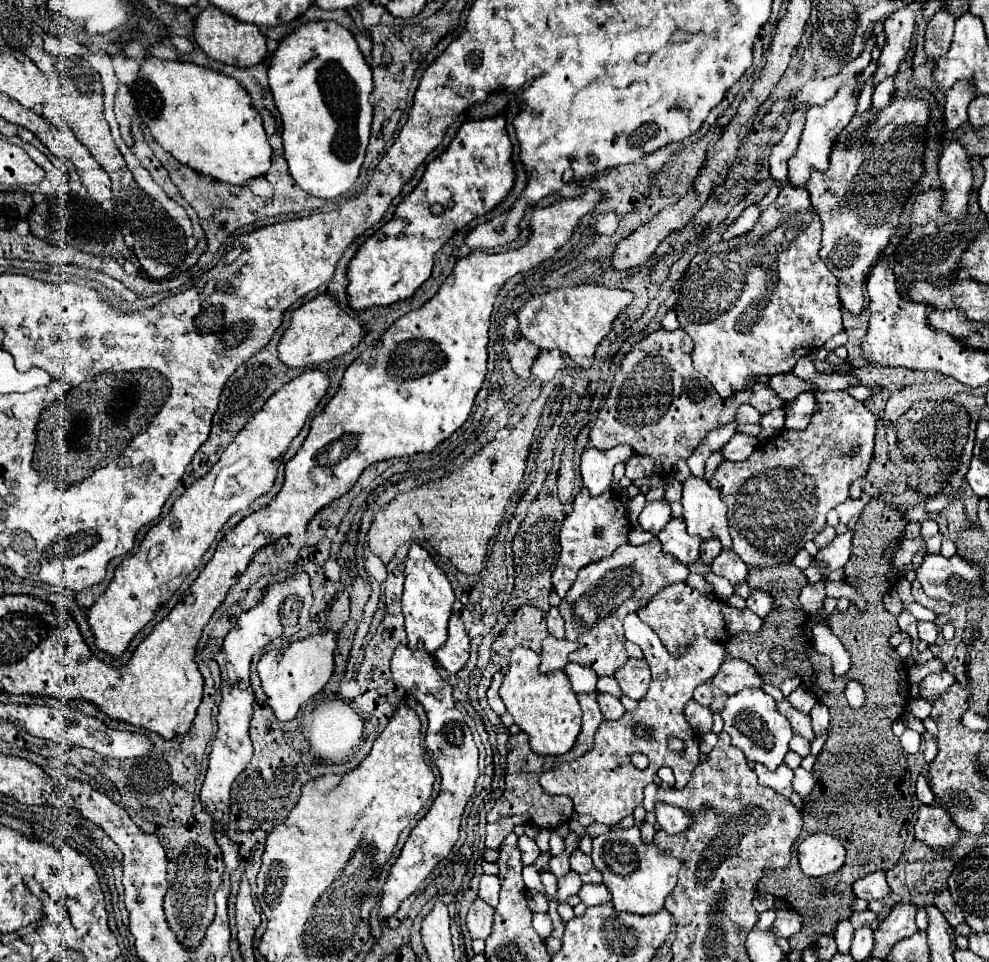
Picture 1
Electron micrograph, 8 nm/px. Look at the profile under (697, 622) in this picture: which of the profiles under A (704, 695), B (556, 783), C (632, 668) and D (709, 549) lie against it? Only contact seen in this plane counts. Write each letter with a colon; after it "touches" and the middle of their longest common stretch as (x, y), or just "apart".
A: apart
B: touches (663, 642)
C: apart
D: apart

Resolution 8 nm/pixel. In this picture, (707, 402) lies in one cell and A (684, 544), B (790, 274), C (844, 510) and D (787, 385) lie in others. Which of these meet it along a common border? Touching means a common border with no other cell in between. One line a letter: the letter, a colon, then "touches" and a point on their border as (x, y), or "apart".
A: apart
B: touches (703, 374)
C: apart
D: touches (775, 391)

